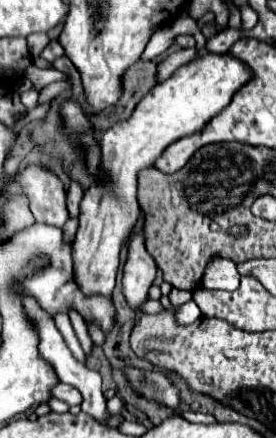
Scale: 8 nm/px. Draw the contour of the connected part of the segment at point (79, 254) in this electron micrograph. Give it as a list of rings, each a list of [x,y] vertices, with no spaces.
[[[181,18],[179,22],[179,32],[177,34],[191,34],[195,38],[195,48],[197,48],[197,56],[179,66],[167,80],[163,80],[161,84],[157,84],[135,108],[135,112],[131,114],[129,120],[119,120],[115,122],[99,140],[101,146],[101,166],[105,166],[105,172],[111,178],[95,178],[93,184],[89,186],[89,190],[85,192],[83,200],[81,200],[81,214],[79,214],[79,230],[75,234],[73,240],[73,264],[75,264],[75,278],[77,284],[81,286],[81,290],[85,294],[111,294],[113,286],[115,286],[115,276],[119,270],[119,254],[123,244],[127,242],[127,238],[131,236],[135,222],[141,214],[139,206],[137,206],[137,174],[143,168],[155,166],[155,160],[165,152],[165,146],[171,146],[173,142],[199,132],[205,122],[209,122],[213,116],[217,116],[225,106],[229,106],[233,94],[245,86],[245,82],[253,80],[253,72],[249,70],[249,66],[245,66],[245,62],[241,62],[239,58],[233,58],[233,54],[213,54],[205,48],[205,36],[201,34],[201,30],[197,28],[195,20],[191,18]]]

